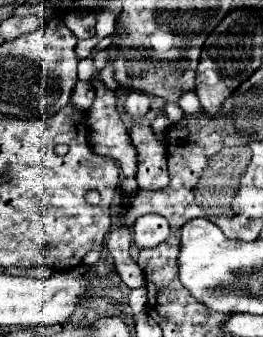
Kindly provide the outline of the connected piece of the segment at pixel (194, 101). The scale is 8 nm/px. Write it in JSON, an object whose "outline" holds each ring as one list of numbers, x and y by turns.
{"outline":[[192,91,184,93,184,95,180,97,178,105,182,107,182,111,184,111,186,115,192,115,192,117,200,117,200,115,204,113,204,109,202,109,202,105,200,105,196,93,192,93]]}

